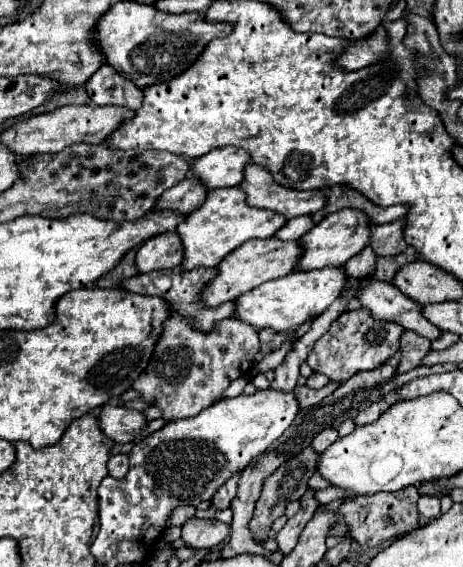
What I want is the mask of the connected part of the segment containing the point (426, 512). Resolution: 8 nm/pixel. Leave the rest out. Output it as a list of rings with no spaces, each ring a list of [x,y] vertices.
[[[420,496],[418,510],[424,520],[434,520],[440,516],[440,498],[438,496]]]

